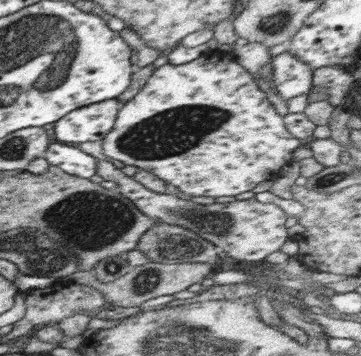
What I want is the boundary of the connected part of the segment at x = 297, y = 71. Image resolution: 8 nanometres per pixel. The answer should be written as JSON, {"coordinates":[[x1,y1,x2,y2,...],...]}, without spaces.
{"coordinates":[[283,52,272,58,274,75,270,78,276,92,286,101,312,89,314,70,295,54]]}

